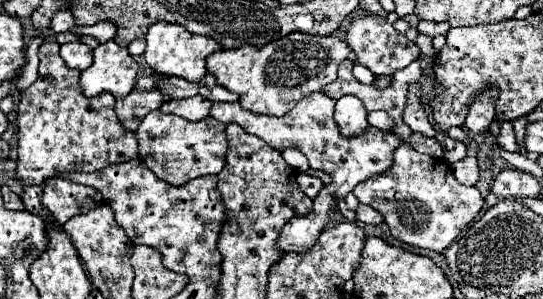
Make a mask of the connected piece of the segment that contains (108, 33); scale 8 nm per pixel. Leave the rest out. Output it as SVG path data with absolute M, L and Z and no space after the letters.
M97 23L93 27L73 27L71 33L75 37L93 37L99 43L107 43L115 37L115 27L111 27L111 23Z

